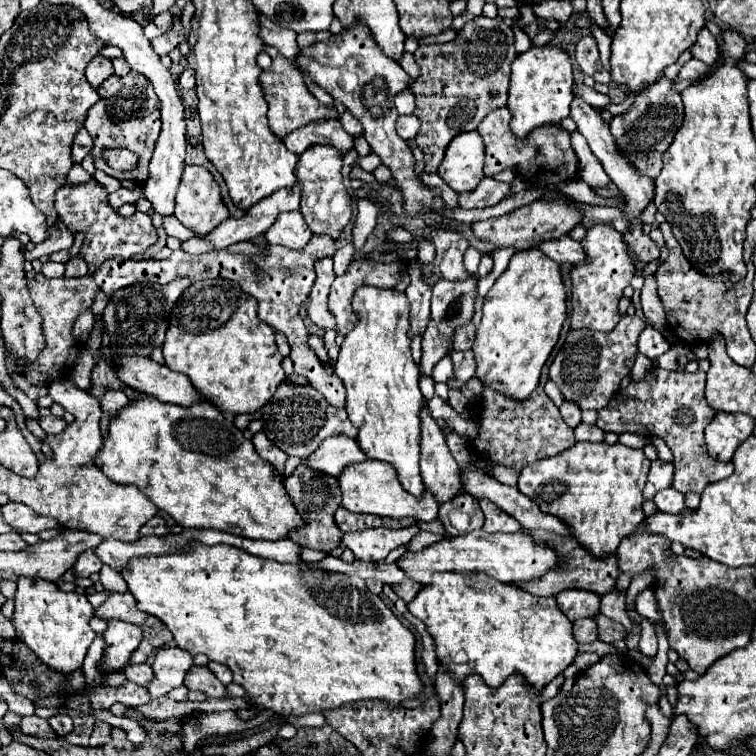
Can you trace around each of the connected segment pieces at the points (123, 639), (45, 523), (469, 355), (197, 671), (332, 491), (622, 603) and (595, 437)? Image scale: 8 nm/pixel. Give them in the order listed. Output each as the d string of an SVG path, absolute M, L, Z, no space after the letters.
M107 620L107 630L103 632L105 652L103 666L107 672L115 672L129 662L131 652L141 642L141 632L135 624L127 624L121 620Z
M9 502L9 504L3 506L3 520L15 532L37 534L45 528L55 528L57 526L55 520L47 520L47 516L39 516L39 514L31 512L31 508L27 508L25 504L15 504L15 502Z
M463 350L463 352L451 352L453 364L455 364L455 382L449 382L453 388L461 388L471 376L475 376L477 362L473 350Z
M193 666L185 678L185 686L205 692L211 698L223 698L227 694L225 686L219 680L215 680L207 666Z
M303 458L301 464L295 468L295 472L285 478L285 488L287 488L287 494L291 496L295 508L299 510L299 514L303 516L303 520L307 524L307 526L291 532L289 538L295 540L297 544L313 548L313 550L321 550L321 552L335 550L341 544L341 538L343 538L343 532L339 530L339 526L333 520L335 510L341 506L339 478L323 474L323 472L311 468L307 464L307 458Z
M613 590L602 596L600 604L600 612L605 616L609 616L612 620L619 622L627 628L628 632L632 630L631 620L626 608L625 590Z
M579 424L575 428L575 440L579 442L603 442L603 432L595 424Z

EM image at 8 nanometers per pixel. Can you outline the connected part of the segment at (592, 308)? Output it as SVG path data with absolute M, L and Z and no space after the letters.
M595 224L583 238L581 244L587 252L587 264L577 264L571 268L571 330L591 328L597 332L611 332L611 328L615 328L619 322L617 302L623 294L623 288L631 284L631 278L637 272L635 258L623 242L623 234L611 224Z

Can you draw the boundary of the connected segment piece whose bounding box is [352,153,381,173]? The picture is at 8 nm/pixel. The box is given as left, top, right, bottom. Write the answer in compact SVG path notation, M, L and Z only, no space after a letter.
M371 153L365 157L358 157L352 164L352 167L355 166L355 164L372 173L378 166L381 165L381 160L377 154Z

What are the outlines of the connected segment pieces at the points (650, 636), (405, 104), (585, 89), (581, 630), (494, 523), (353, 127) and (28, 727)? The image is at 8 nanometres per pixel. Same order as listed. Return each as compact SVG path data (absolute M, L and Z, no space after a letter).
M641 618L641 640L639 640L639 650L645 656L655 656L657 654L657 630L655 624L649 618Z
M405 90L399 96L395 96L395 106L397 106L399 116L413 114L413 110L415 110L415 96L413 96L413 92L411 90Z
M575 86L575 92L581 92L583 100L594 108L603 107L611 102L608 95L599 93L589 86Z
M583 618L583 620L575 620L573 622L573 634L577 638L577 642L585 644L585 642L595 642L597 636L597 622L591 618Z
M481 498L479 506L485 514L485 524L483 530L487 532L519 532L521 526L515 518L511 518L507 512L503 512L499 506L495 506L493 502Z
M348 110L340 117L340 122L349 135L359 137L363 134L362 124Z
M25 716L19 724L21 732L23 734L29 734L29 736L37 736L37 738L55 738L55 732L53 728L49 726L47 720L39 718L39 716Z

